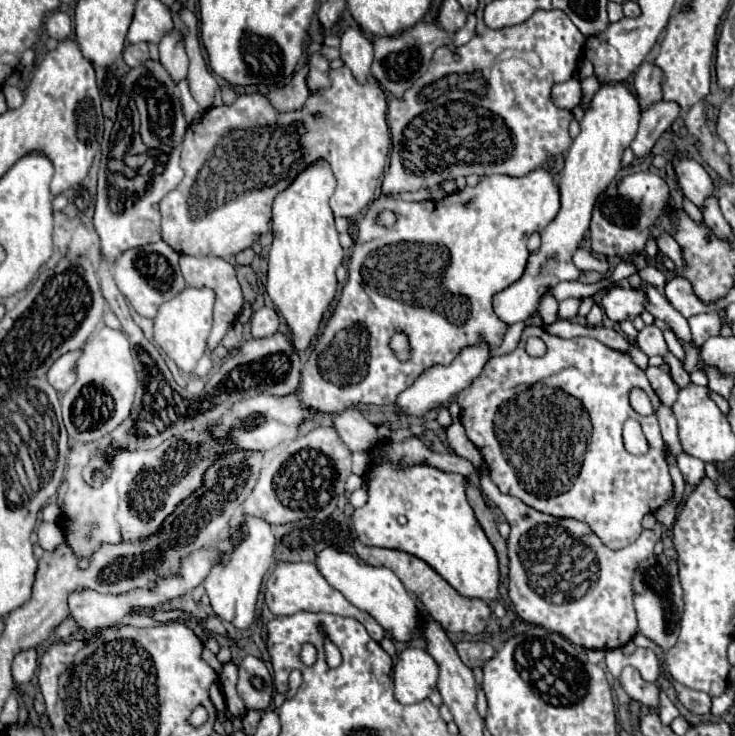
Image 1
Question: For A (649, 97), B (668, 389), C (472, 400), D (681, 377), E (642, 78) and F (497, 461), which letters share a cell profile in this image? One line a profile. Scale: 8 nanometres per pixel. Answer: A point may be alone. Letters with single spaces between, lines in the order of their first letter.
A E
B
C F
D

